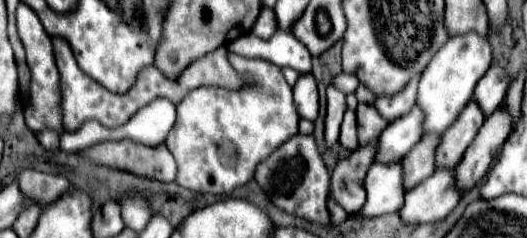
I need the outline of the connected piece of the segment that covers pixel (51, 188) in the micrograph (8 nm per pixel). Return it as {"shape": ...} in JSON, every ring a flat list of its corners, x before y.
{"shape":[[23,170,19,174,19,186,27,196,33,196,37,200,43,202,55,202,67,188,69,188,69,180,63,176,55,176,55,174,45,174,45,172,37,172,37,170]]}

